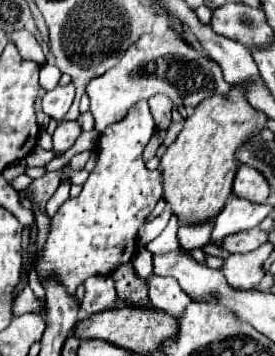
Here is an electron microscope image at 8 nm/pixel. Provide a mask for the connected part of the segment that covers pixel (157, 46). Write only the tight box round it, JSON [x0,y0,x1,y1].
[86,29,229,131]

